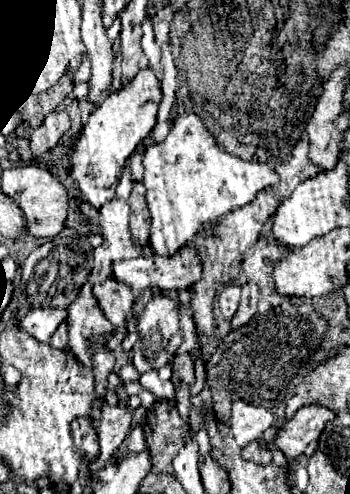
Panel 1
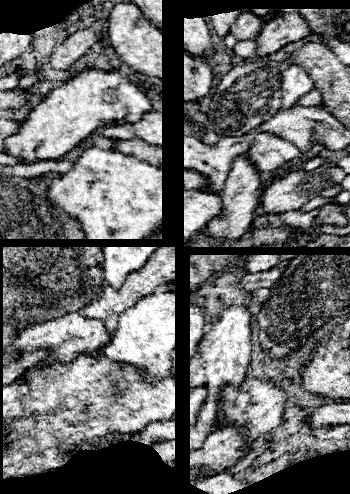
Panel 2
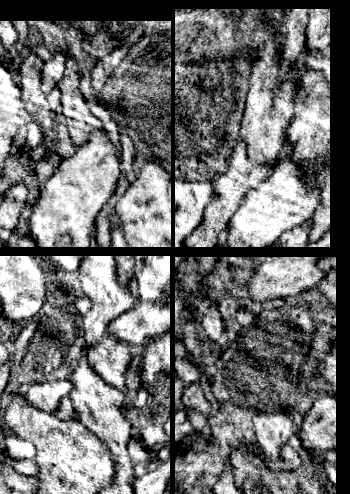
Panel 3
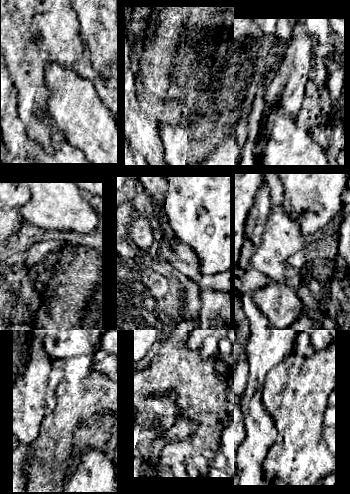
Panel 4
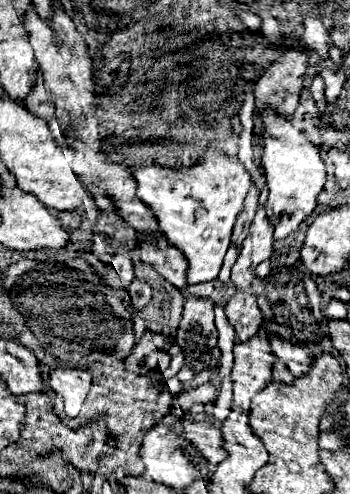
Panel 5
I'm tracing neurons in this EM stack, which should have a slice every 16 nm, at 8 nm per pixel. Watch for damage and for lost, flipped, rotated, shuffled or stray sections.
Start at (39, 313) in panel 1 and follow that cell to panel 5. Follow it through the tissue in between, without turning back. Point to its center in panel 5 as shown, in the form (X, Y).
(296, 358)

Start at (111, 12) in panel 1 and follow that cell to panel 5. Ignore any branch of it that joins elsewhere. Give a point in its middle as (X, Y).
(315, 35)

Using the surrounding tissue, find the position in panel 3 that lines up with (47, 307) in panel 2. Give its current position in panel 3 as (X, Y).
(232, 97)

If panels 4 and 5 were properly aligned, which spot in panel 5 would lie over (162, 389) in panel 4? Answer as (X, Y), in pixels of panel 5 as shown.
(98, 410)

